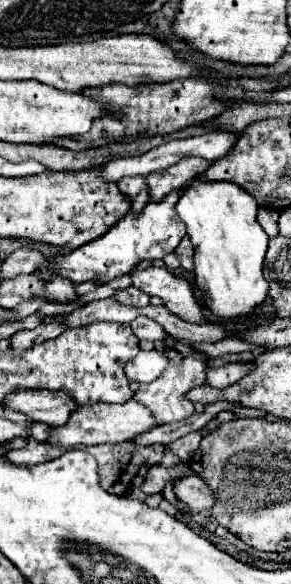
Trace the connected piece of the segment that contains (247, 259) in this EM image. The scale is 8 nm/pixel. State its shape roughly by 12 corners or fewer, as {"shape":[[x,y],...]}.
{"shape":[[192,180],[176,210],[212,314],[252,318],[268,298],[256,200]]}

